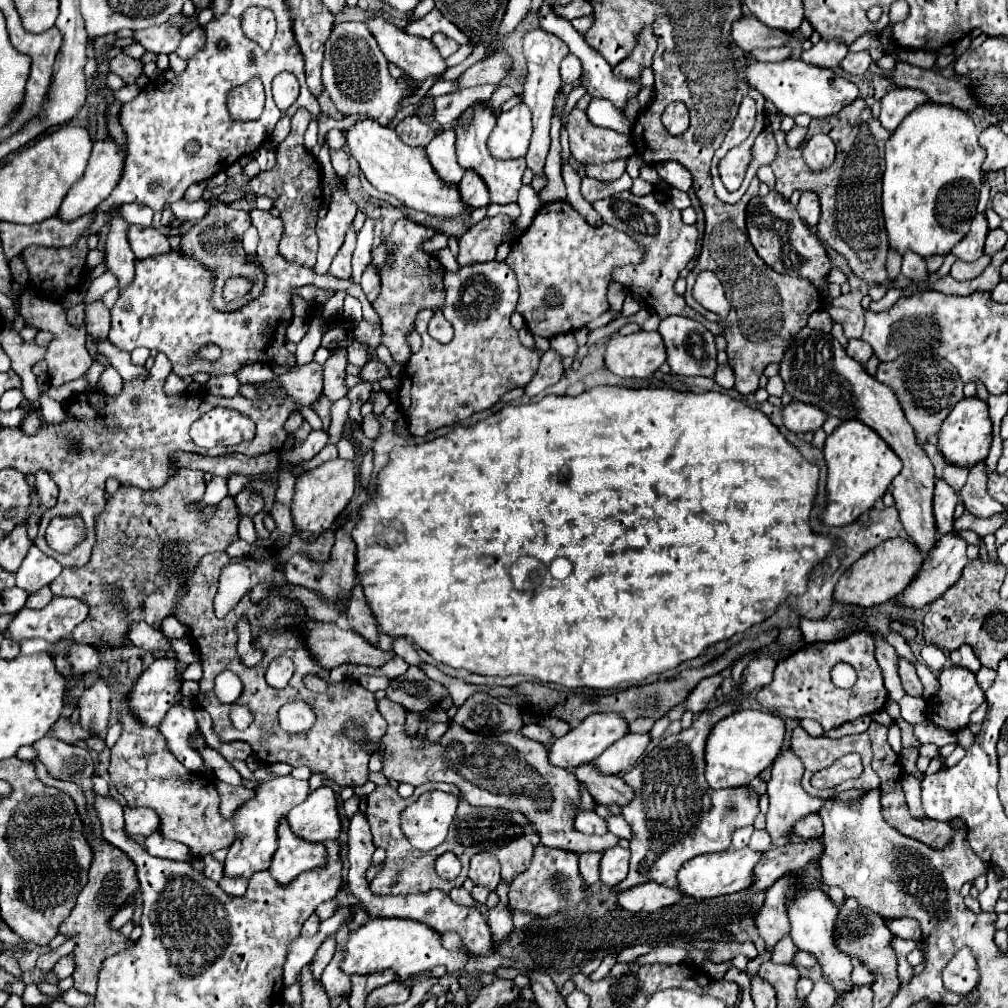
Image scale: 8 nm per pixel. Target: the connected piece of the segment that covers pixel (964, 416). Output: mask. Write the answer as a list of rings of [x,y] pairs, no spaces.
[[[978,396],[972,398],[962,398],[954,406],[954,410],[948,414],[948,418],[942,424],[942,430],[938,434],[938,450],[946,458],[946,462],[956,464],[956,466],[974,466],[980,460],[986,460],[988,450],[992,442],[992,422],[988,416],[988,404],[980,400]]]

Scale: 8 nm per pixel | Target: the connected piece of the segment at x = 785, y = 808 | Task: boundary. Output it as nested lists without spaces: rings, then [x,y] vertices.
[[[782,752],[782,754],[776,758],[776,762],[772,764],[772,778],[770,778],[770,782],[768,782],[770,808],[768,808],[768,812],[766,812],[766,832],[772,836],[772,844],[774,844],[774,846],[786,846],[786,844],[790,844],[792,826],[794,826],[800,818],[804,818],[806,814],[820,810],[826,800],[842,800],[843,802],[858,800],[862,794],[868,791],[854,788],[840,792],[840,794],[828,799],[812,797],[810,794],[806,794],[804,788],[800,786],[802,772],[804,772],[804,766],[802,766],[802,762],[798,760],[798,756],[794,756],[794,752]]]

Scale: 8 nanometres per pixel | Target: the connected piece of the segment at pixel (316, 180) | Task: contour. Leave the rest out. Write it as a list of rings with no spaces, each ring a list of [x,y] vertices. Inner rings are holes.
[[[298,110],[292,116],[292,130],[282,144],[276,146],[276,164],[268,172],[256,174],[248,182],[248,192],[254,196],[268,196],[274,202],[274,208],[280,210],[280,220],[284,222],[284,234],[280,240],[280,256],[288,262],[296,262],[308,268],[316,264],[318,238],[314,232],[318,210],[322,206],[322,188],[320,188],[320,168],[318,162],[304,148],[304,130],[310,122],[308,110]]]

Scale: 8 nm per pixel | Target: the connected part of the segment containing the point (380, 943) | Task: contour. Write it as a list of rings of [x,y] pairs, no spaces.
[[[372,918],[366,926],[360,926],[356,930],[350,932],[348,938],[348,954],[342,962],[342,970],[346,974],[374,974],[386,968],[392,968],[394,972],[398,972],[398,976],[402,980],[408,980],[414,974],[432,970],[434,966],[446,964],[448,972],[454,974],[458,970],[462,970],[470,956],[466,956],[464,952],[452,952],[446,950],[440,944],[442,934],[438,930],[432,930],[428,926],[424,926],[422,922],[412,922],[412,920],[404,920],[404,918]]]

